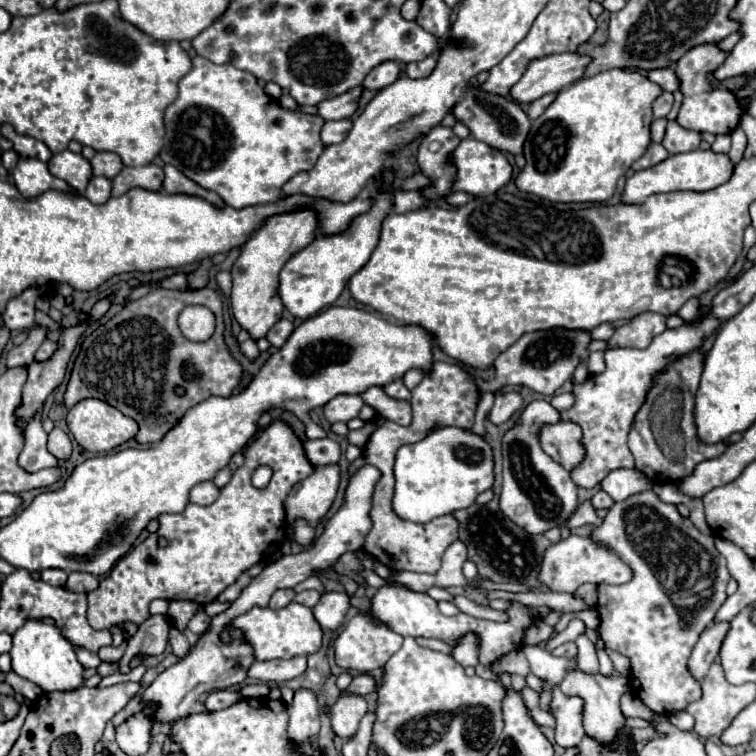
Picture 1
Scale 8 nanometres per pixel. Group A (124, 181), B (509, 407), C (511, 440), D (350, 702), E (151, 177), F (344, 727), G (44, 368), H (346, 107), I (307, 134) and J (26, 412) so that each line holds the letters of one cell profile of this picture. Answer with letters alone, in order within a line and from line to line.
A E
B
C
D F
G J
H
I

